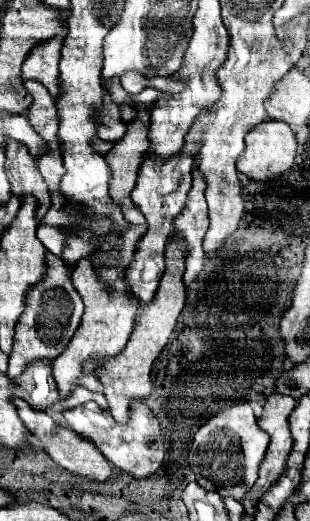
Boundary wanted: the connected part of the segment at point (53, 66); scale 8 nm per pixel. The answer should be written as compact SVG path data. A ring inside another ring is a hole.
M57 36L45 44L39 44L31 50L29 58L23 64L23 80L41 82L53 98L61 94L57 92L57 88L61 88L61 84L57 84L61 46L63 46L63 36Z

